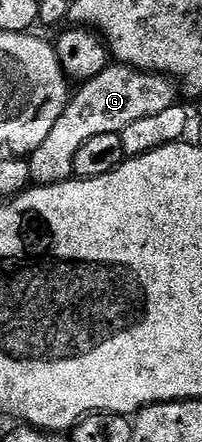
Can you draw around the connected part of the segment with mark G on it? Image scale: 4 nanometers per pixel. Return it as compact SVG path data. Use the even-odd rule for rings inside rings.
M115 62L109 63L108 68L98 74L98 78L85 80L77 88L80 89L77 92L75 89L62 118L54 122L46 142L42 142L38 150L30 153L28 165L32 179L37 185L60 184L69 179L78 149L85 142L90 142L94 134L119 133L141 118L151 118L161 110L170 110L170 106L178 100L177 85L167 75L140 72L137 68Z

